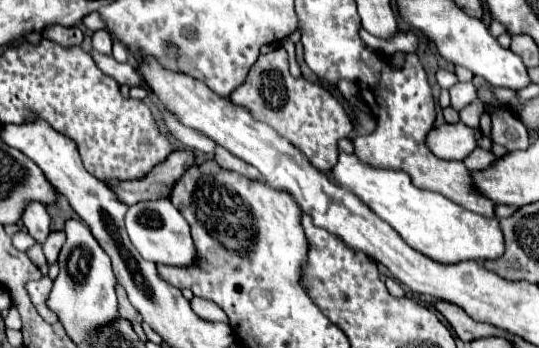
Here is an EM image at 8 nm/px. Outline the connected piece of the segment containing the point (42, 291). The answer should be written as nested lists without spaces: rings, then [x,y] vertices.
[[[43,276],[41,280],[37,282],[29,282],[27,284],[27,292],[31,294],[31,302],[35,304],[37,312],[49,322],[49,324],[54,324],[58,321],[57,315],[51,311],[47,310],[47,298],[51,294],[51,286],[53,286],[53,280],[49,276]]]

